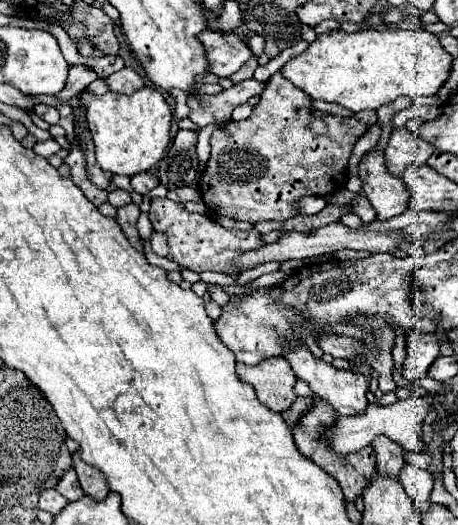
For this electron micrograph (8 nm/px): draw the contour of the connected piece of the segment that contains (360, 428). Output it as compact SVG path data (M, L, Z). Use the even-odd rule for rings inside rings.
M411 394L407 400L397 400L391 406L369 404L367 410L363 414L359 414L359 416L339 416L335 426L325 430L325 436L327 436L329 444L333 446L333 450L337 454L357 452L363 446L371 444L373 438L379 436L379 434L389 436L393 442L403 446L407 452L421 452L425 448L425 442L423 442L423 420L425 420L429 410L431 410L431 400L421 396L421 394Z

